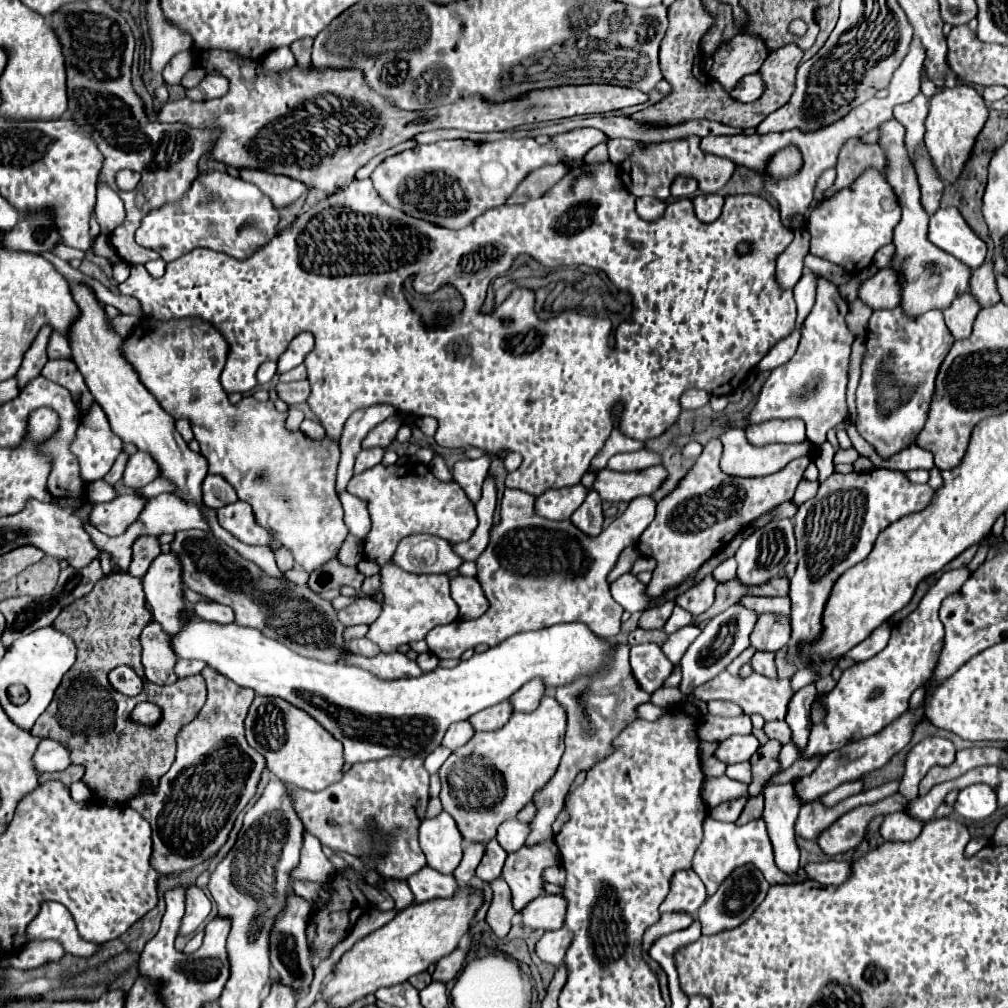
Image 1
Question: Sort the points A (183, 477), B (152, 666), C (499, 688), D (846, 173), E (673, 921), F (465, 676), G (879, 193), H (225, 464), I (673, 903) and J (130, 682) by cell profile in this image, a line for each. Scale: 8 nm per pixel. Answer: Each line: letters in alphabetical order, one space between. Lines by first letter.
A
B
C F
D
E
G
H
I
J

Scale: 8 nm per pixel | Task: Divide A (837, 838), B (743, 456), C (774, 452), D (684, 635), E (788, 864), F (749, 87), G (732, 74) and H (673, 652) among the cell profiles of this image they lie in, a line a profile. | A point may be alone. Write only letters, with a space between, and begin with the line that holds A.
A
B C
D H
E
F
G

